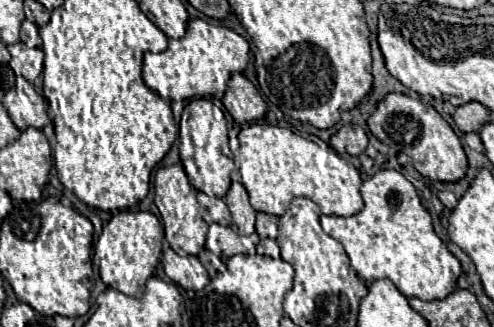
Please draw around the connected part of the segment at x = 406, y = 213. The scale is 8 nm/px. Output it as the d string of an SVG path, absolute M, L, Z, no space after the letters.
M380 170L362 184L362 196L364 196L364 208L350 218L324 216L324 214L320 216L324 232L336 238L344 246L350 258L350 266L358 274L358 278L366 284L372 284L374 280L380 280L380 278L388 278L406 298L412 298L412 296L420 300L446 298L456 288L456 278L460 276L462 268L458 258L448 250L448 246L434 232L430 214L420 204L420 198L414 186L396 170Z

